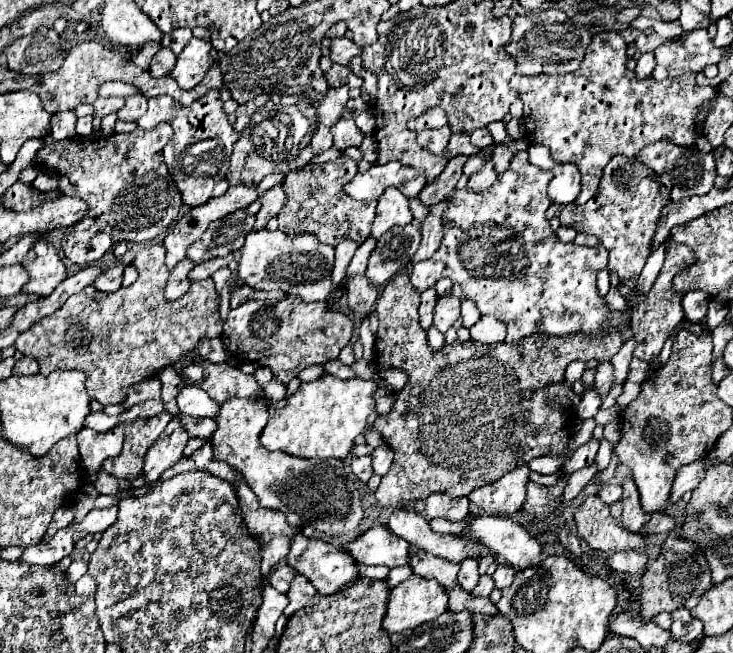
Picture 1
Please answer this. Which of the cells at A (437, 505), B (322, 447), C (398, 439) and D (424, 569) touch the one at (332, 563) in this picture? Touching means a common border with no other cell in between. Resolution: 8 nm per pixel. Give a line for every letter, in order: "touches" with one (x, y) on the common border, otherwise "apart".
A: apart
B: apart
C: apart
D: apart

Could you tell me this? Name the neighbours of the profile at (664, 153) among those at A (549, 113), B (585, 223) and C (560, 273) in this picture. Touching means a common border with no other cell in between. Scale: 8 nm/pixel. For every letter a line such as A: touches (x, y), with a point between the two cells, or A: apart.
A: touches (664, 139)
B: touches (655, 175)
C: apart

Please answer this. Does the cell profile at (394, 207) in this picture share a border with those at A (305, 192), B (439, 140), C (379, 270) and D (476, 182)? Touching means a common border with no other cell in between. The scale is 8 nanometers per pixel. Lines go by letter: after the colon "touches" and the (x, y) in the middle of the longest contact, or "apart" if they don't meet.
A: touches (373, 218)
B: apart
C: touches (400, 226)
D: apart

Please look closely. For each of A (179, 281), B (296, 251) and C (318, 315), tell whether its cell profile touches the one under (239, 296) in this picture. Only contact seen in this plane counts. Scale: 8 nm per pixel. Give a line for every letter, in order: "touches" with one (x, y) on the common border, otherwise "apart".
A: apart
B: touches (267, 290)
C: touches (260, 299)

